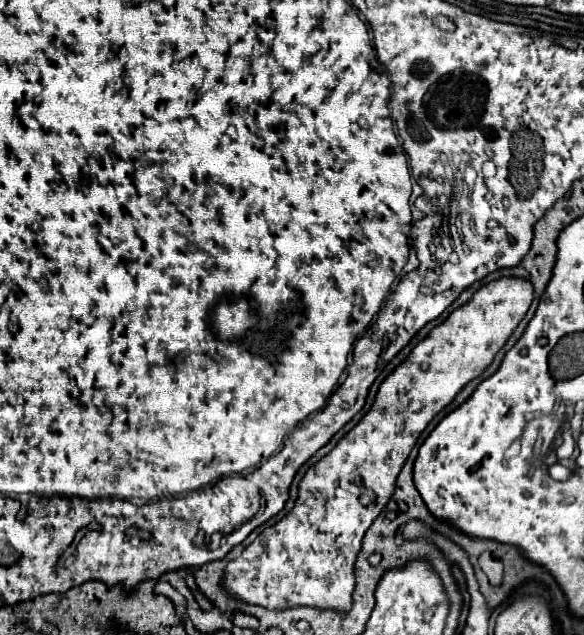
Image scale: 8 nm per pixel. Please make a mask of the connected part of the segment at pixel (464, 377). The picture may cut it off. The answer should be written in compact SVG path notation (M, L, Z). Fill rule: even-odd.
M500 278L480 288L468 304L454 310L440 326L436 326L422 342L414 346L404 364L400 364L378 388L376 400L366 416L354 426L330 454L308 468L304 474L294 508L286 518L274 526L262 530L256 540L242 552L240 558L226 566L224 588L250 604L260 604L268 610L282 610L294 606L316 606L332 608L338 612L350 610L354 590L354 562L360 552L364 532L370 528L374 518L382 512L390 500L396 484L396 476L402 470L410 450L428 422L454 400L454 396L474 378L478 378L492 362L494 354L510 338L518 322L524 318L532 302L530 282L522 278ZM366 494L374 494L372 502L364 502Z

